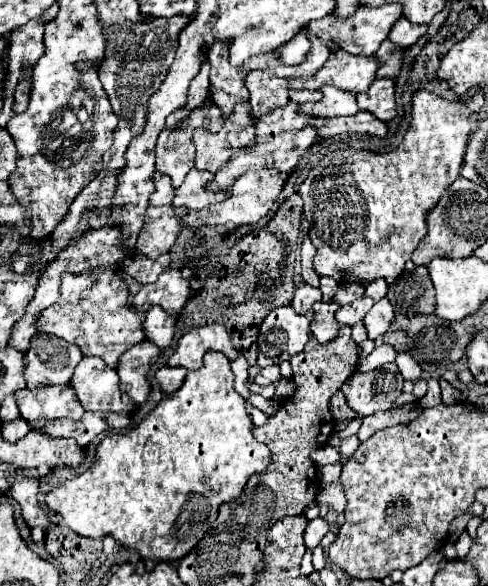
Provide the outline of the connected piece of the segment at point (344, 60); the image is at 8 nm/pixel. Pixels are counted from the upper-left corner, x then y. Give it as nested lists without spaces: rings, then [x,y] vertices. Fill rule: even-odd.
[[[338,51],[324,63],[324,75],[320,71],[310,79],[288,79],[288,89],[320,89],[322,85],[334,85],[356,95],[370,87],[376,69],[378,61],[374,57],[354,57],[346,51]]]

